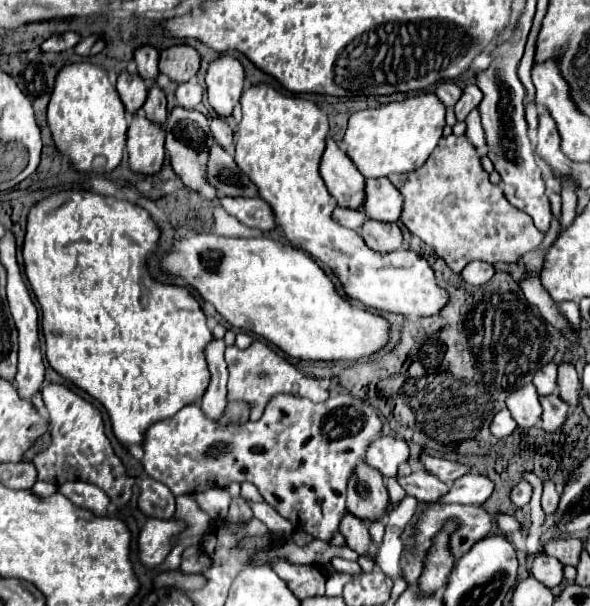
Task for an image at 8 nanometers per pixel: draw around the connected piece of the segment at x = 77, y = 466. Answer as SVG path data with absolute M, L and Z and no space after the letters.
M47 384L43 388L43 402L49 410L51 444L33 458L39 480L51 484L61 484L65 480L85 480L97 484L115 506L125 506L131 500L133 478L125 474L121 460L115 456L111 442L105 436L101 412L79 394L59 384Z

